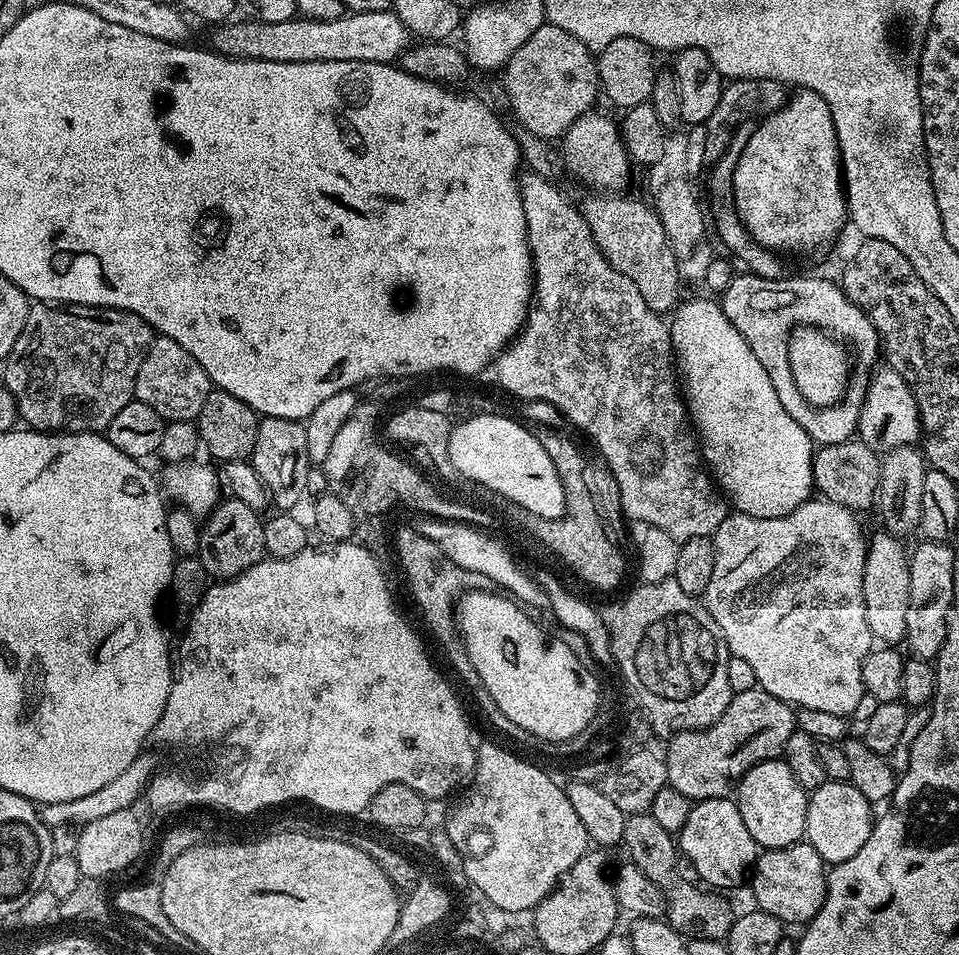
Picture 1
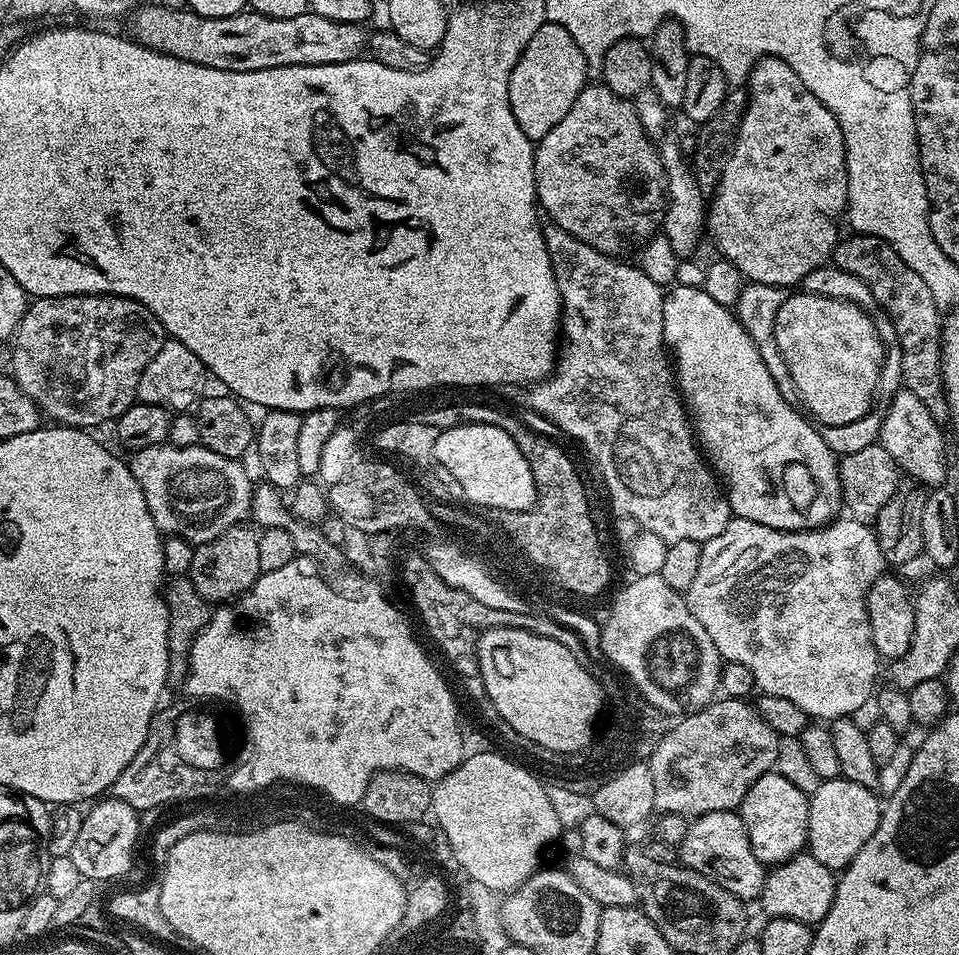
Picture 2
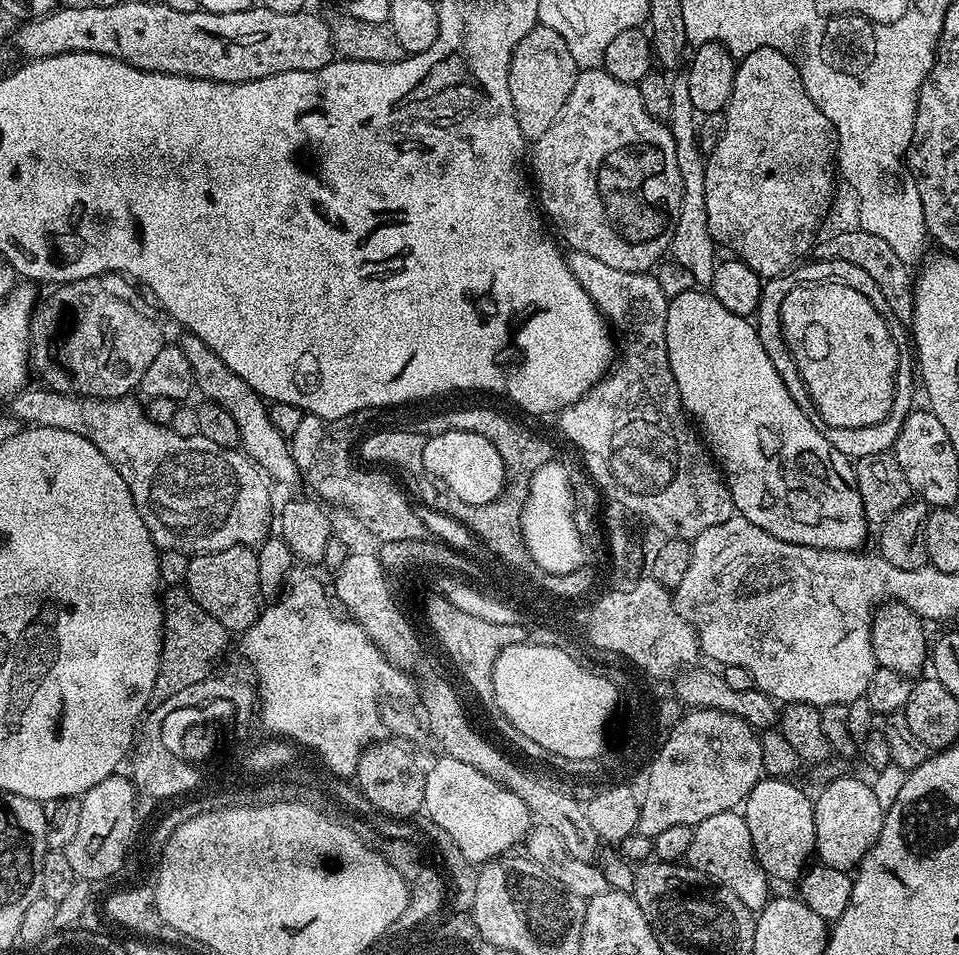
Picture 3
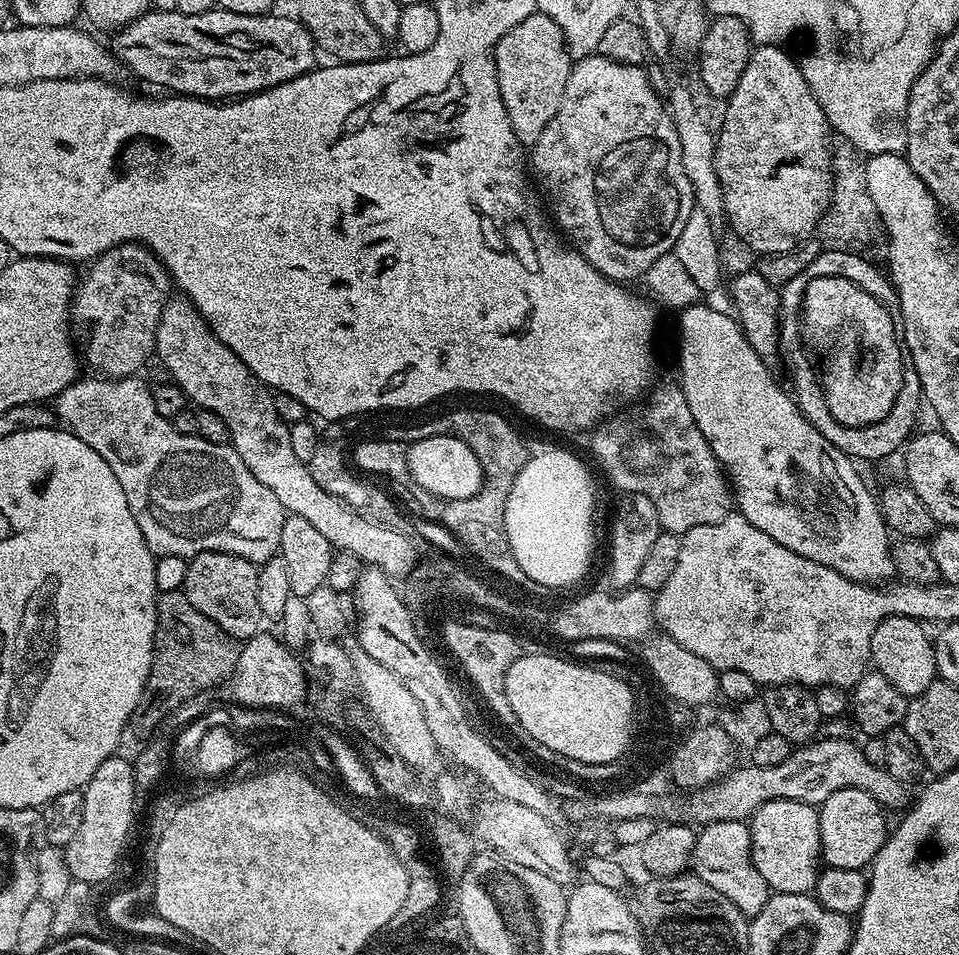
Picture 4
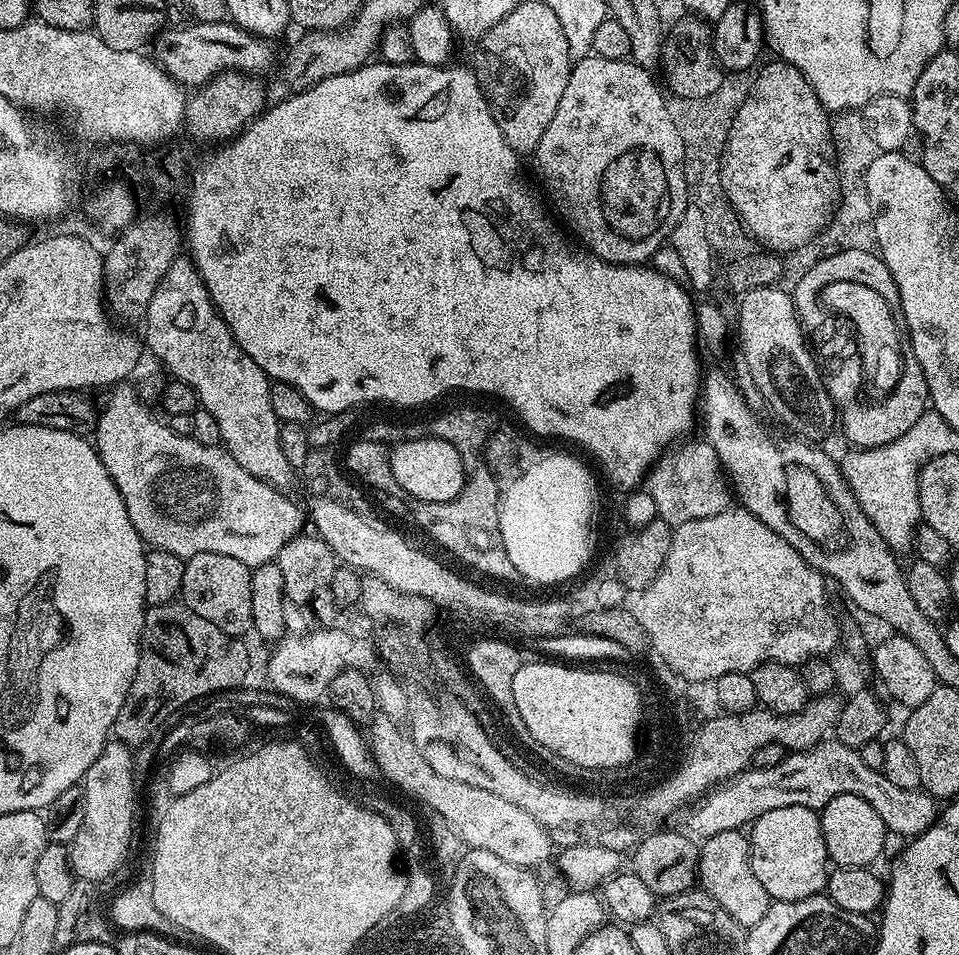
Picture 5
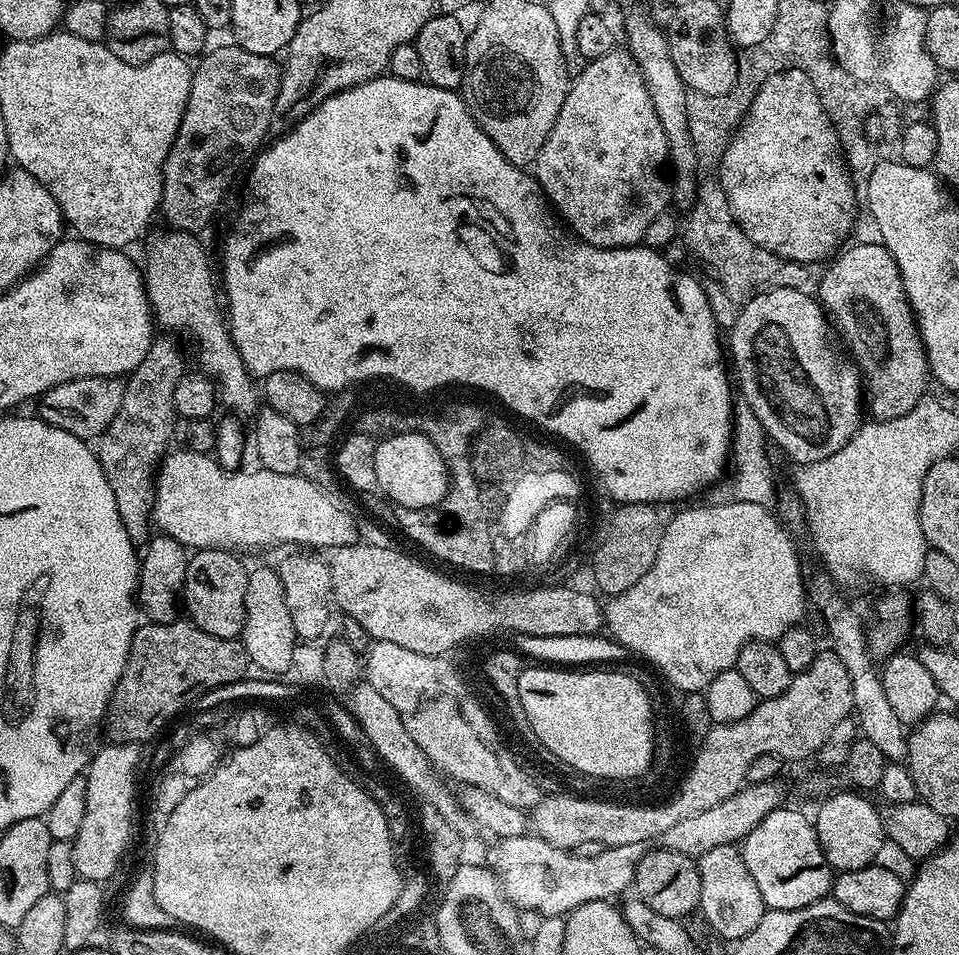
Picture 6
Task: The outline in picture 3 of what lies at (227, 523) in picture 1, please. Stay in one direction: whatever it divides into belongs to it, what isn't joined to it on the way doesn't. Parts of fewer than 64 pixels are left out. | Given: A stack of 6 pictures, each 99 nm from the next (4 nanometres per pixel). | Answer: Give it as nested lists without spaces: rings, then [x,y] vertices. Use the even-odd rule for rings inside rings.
[[[235,544],[226,550],[193,555],[188,562],[184,584],[194,602],[198,602],[198,606],[202,606],[202,610],[206,610],[214,622],[222,622],[230,634],[244,633],[262,611],[255,547]]]

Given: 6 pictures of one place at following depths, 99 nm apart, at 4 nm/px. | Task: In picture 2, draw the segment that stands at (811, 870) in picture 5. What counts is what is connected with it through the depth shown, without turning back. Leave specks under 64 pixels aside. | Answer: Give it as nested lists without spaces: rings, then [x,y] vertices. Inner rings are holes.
[[[770,771],[762,774],[739,806],[739,814],[750,838],[750,850],[765,866],[775,866],[805,851],[808,843],[808,796],[782,774]]]

